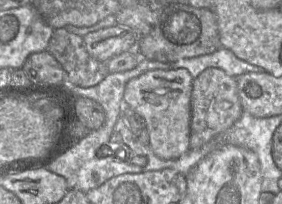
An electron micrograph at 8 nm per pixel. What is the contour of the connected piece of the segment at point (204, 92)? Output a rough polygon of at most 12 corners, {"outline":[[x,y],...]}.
{"outline":[[220,68],[193,79],[190,149],[242,116],[237,79]]}

